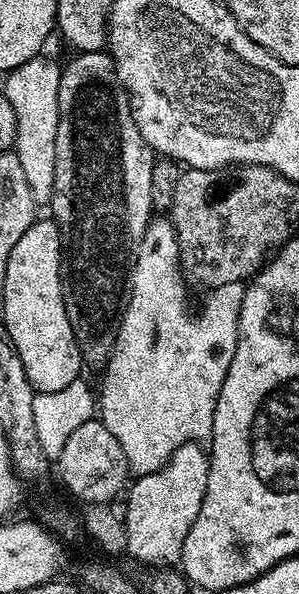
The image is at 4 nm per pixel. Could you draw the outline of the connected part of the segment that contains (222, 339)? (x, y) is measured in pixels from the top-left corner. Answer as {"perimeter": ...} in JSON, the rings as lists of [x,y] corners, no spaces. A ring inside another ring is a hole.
{"perimeter":[[[165,218],[165,220],[157,219],[150,219],[149,228],[145,231],[143,242],[137,247],[137,260],[133,263],[131,283],[129,285],[129,301],[127,302],[125,313],[121,319],[121,325],[117,331],[117,341],[113,347],[113,352],[103,369],[103,375],[105,377],[101,380],[101,394],[99,390],[99,419],[107,426],[107,430],[111,430],[111,434],[115,434],[119,446],[123,446],[123,454],[127,456],[130,469],[137,476],[146,476],[147,473],[162,468],[171,458],[171,454],[175,454],[175,450],[179,450],[179,446],[194,442],[205,442],[212,437],[213,423],[215,422],[215,406],[219,398],[219,390],[223,386],[223,378],[227,378],[227,370],[231,366],[231,358],[235,358],[237,327],[239,326],[239,318],[241,317],[243,294],[246,289],[244,283],[228,284],[227,286],[219,286],[218,288],[212,289],[206,295],[209,297],[206,298],[205,305],[201,308],[201,313],[196,316],[189,309],[188,302],[185,301],[184,284],[187,284],[187,280],[181,270],[181,251],[177,245],[177,231],[173,228],[173,221],[169,218]]]}

